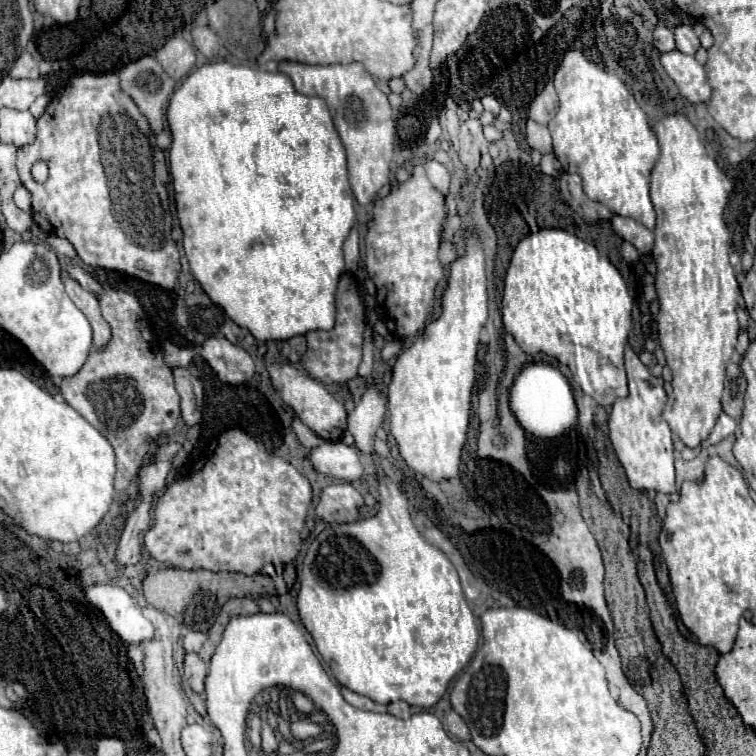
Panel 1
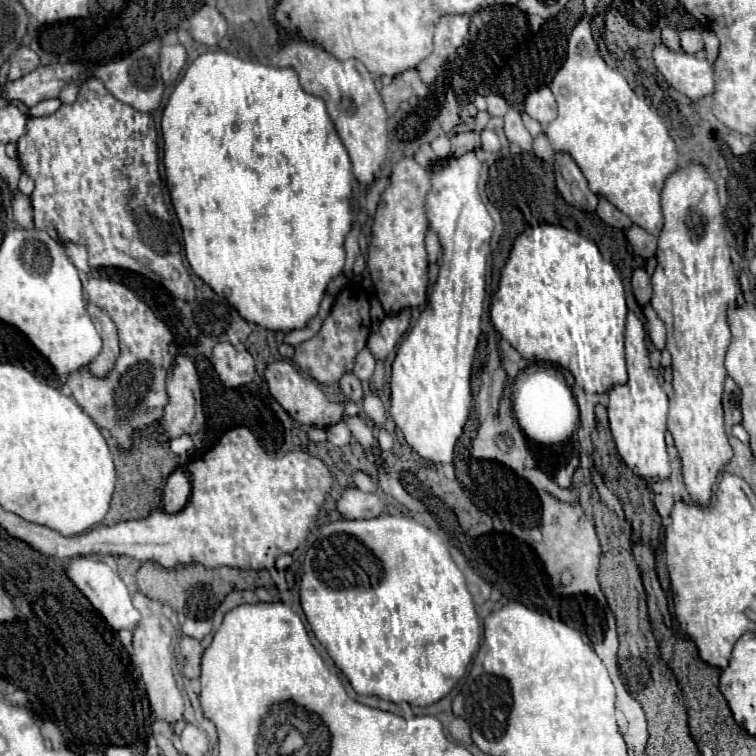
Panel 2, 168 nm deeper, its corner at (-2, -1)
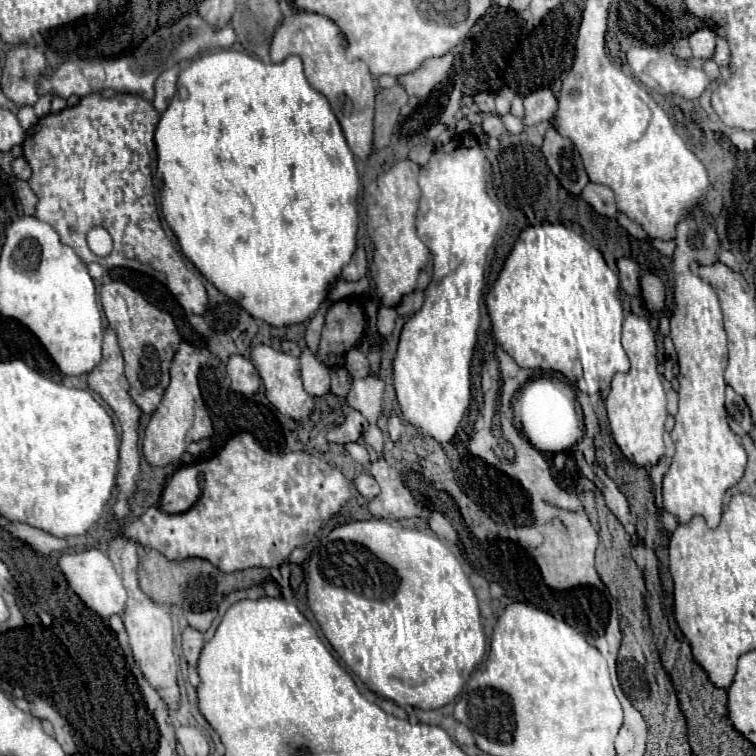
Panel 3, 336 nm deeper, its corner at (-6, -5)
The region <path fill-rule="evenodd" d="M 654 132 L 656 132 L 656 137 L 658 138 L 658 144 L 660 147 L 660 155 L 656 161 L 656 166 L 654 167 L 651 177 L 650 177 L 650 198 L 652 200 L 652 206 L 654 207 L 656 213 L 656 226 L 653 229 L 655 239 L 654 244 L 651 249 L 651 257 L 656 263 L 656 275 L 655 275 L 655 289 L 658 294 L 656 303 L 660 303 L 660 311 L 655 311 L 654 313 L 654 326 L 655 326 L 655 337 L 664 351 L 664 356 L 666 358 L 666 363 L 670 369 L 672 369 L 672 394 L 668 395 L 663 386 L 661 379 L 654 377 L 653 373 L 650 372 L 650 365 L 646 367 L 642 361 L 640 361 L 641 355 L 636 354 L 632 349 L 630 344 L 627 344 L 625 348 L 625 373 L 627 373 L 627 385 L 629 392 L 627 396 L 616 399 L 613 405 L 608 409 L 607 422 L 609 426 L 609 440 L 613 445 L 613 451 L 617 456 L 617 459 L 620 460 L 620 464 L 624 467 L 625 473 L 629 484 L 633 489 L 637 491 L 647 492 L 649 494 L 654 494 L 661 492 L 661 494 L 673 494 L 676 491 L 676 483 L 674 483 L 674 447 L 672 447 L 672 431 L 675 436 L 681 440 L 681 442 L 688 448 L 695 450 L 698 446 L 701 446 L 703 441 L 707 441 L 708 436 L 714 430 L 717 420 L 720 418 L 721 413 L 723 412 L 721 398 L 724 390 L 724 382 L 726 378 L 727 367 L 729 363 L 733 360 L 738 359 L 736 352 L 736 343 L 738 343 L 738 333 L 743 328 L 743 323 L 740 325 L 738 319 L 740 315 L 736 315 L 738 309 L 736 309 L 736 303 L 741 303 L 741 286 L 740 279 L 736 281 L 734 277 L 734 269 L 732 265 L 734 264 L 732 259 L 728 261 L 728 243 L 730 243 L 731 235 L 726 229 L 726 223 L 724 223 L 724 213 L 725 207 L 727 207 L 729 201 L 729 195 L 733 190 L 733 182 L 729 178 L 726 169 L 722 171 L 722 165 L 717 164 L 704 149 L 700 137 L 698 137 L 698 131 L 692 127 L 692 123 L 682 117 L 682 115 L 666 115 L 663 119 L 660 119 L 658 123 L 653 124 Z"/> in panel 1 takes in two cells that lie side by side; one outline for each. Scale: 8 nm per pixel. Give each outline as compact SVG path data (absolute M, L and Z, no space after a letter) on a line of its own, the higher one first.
M666 115L663 119L660 119L658 123L653 124L654 132L656 132L656 137L658 138L658 144L660 147L660 155L656 161L656 166L654 167L651 177L650 177L650 198L652 200L652 206L654 207L656 213L656 226L653 229L655 239L654 244L651 249L651 257L656 263L656 275L655 275L655 289L658 294L656 303L660 303L660 311L655 311L654 313L654 326L655 326L655 337L664 351L664 356L666 358L666 363L670 369L672 369L672 394L668 395L668 401L663 409L662 416L663 419L667 421L670 430L672 430L681 440L681 442L688 448L695 450L698 446L701 446L703 441L707 441L708 436L714 430L717 420L720 418L723 412L721 398L724 390L724 382L726 378L727 367L729 363L733 360L738 359L736 352L736 343L738 343L738 333L743 328L743 323L740 325L738 319L740 315L736 315L738 309L736 309L736 303L741 303L741 286L740 279L736 281L734 277L734 269L732 265L734 264L732 259L728 261L728 243L730 243L731 235L726 229L726 223L724 223L724 213L725 207L727 207L729 201L729 195L733 190L733 182L729 178L726 169L722 171L722 165L717 164L704 149L700 137L698 137L698 131L692 127L692 123L682 117L682 115Z
M630 344L625 348L625 373L627 373L627 396L616 399L608 409L607 422L609 440L613 451L624 467L629 484L637 491L654 494L673 494L674 483L674 447L672 447L672 430L662 412L668 401L661 379L650 372L640 361L641 355L636 354Z

